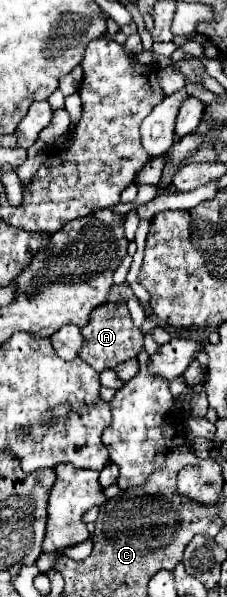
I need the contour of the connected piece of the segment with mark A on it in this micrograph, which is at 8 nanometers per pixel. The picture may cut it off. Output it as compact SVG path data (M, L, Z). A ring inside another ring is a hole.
M107 302L95 308L95 312L91 312L89 324L83 326L83 336L85 336L85 344L79 356L97 372L133 358L143 348L143 334L133 326L125 302Z

